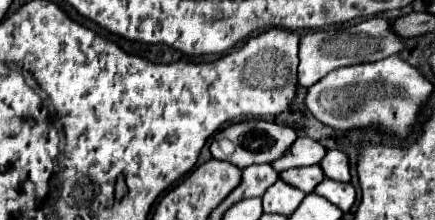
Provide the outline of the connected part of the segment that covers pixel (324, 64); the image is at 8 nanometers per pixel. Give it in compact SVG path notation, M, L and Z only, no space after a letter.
M382 17L366 19L354 27L332 27L332 29L306 33L300 41L298 83L302 87L312 87L314 83L318 83L322 77L326 77L330 71L338 67L380 61L380 59L400 53L402 49L404 49L404 41L394 33L392 21L382 19Z

